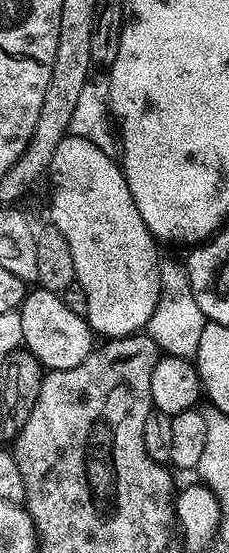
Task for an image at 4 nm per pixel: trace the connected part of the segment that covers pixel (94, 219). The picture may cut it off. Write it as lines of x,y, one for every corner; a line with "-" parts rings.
66,134
65,139
59,141
59,145
55,149
55,157
51,157
47,179
53,182
53,204
49,207
48,218
59,229
59,233
63,233
63,237
67,237
67,245
71,248
71,258
75,261
76,286
81,287
83,293
87,293
89,326
93,328
98,336
105,335
101,337
124,337
140,332
148,324
151,313
155,311
155,305
159,299
163,259
162,256
157,256
158,240
154,239
151,232
147,229
143,217
139,217
139,209
135,209
135,197
131,197
131,189
127,185
125,173
121,170
120,162
114,156
103,153
103,149
99,149
99,145
91,145
91,141
87,141
83,137

